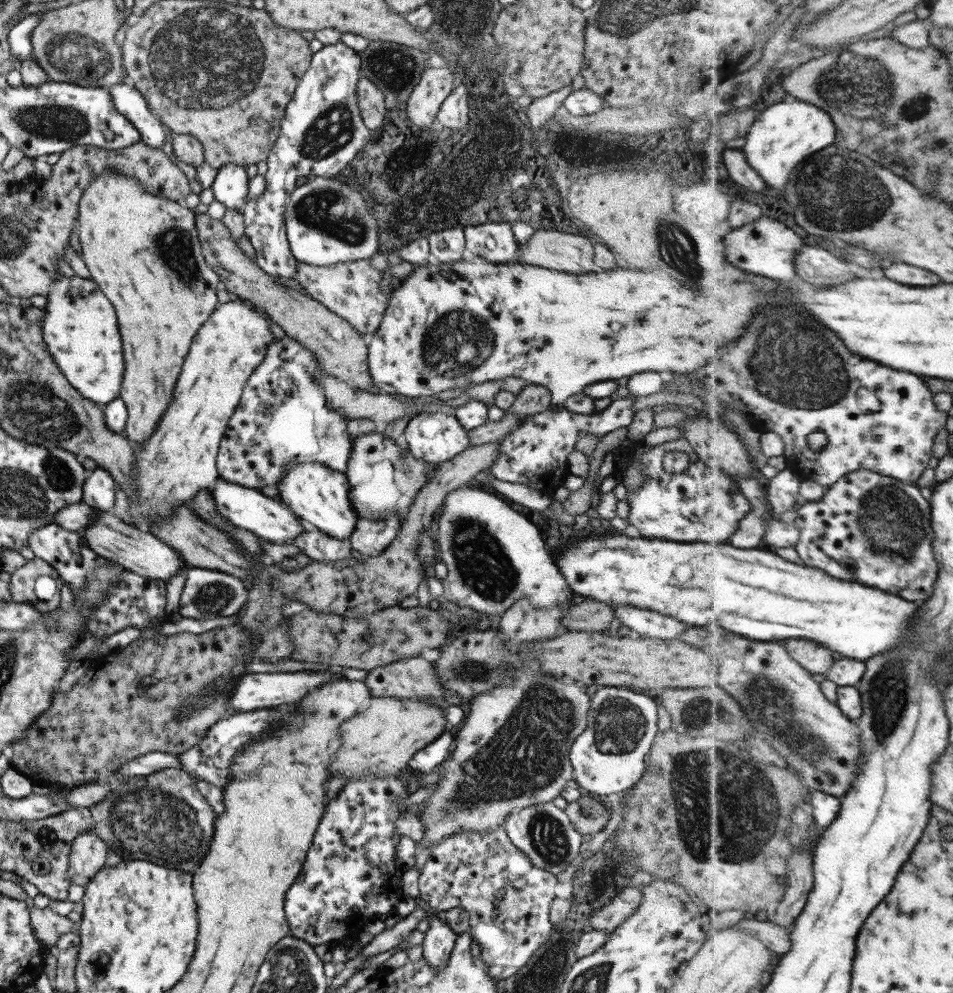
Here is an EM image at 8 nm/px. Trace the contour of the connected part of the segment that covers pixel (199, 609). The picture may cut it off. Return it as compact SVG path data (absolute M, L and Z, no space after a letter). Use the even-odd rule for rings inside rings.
M202 567L188 568L183 589L178 612L186 618L208 620L224 616L230 617L236 615L248 603L246 584L239 578L222 571Z

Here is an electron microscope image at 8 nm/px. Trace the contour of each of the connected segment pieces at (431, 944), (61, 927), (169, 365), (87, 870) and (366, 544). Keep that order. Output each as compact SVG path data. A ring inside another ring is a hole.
M441 917L430 918L430 927L424 936L424 961L428 962L428 967L440 969L444 967L450 954L454 951L456 934Z
M33 906L29 913L36 940L42 942L47 951L56 953L56 943L62 934L78 933L78 929L72 928L74 923L67 916L54 913L50 907L40 909Z
M104 171L92 179L78 201L76 232L82 259L91 279L106 294L118 314L118 326L124 342L124 376L119 397L127 408L125 429L133 445L150 438L170 404L181 366L190 350L192 338L220 304L216 296L219 277L205 261L197 233L195 212L176 201L150 194L134 177L116 171Z
M91 830L79 834L73 842L68 874L71 882L86 887L87 884L105 868L108 851L106 843Z
M397 514L390 515L386 520L370 520L368 517L360 517L348 541L351 548L364 554L364 557L375 557L382 554L394 541L399 528L400 517Z

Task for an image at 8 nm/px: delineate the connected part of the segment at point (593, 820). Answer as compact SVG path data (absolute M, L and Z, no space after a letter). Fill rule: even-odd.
M590 793L589 796L581 796L578 800L568 803L565 813L569 816L572 826L581 835L593 836L606 826L610 813L600 803L597 795Z

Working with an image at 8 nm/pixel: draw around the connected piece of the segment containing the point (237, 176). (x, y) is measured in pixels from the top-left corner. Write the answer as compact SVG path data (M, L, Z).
M234 163L221 166L211 184L214 198L227 208L241 210L247 202L249 180L245 167Z

